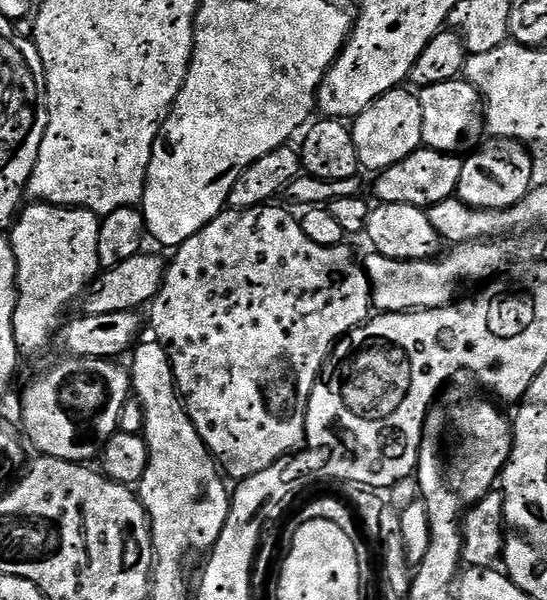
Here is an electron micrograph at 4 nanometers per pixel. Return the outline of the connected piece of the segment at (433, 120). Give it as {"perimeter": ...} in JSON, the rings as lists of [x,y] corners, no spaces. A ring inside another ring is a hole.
{"perimeter":[[[459,77],[440,81],[440,85],[428,85],[417,92],[422,118],[422,142],[431,151],[443,151],[449,155],[461,156],[469,153],[483,142],[486,130],[486,106],[482,104],[482,94],[465,78]]]}

